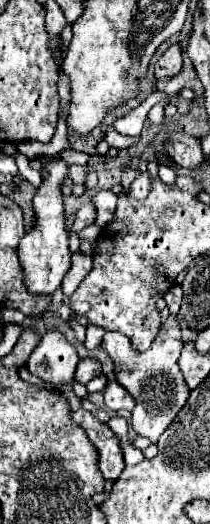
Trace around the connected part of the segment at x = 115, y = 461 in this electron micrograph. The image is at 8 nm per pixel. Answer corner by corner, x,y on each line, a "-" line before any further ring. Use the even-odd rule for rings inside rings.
80,408
76,412
72,412
72,422
82,426
84,432
88,434
90,442
96,446
98,450
98,466
100,472
106,480
118,480
118,476
124,470
124,458
122,458
122,448
116,440
116,436
112,434
112,430
108,428
108,424
98,422
88,410

